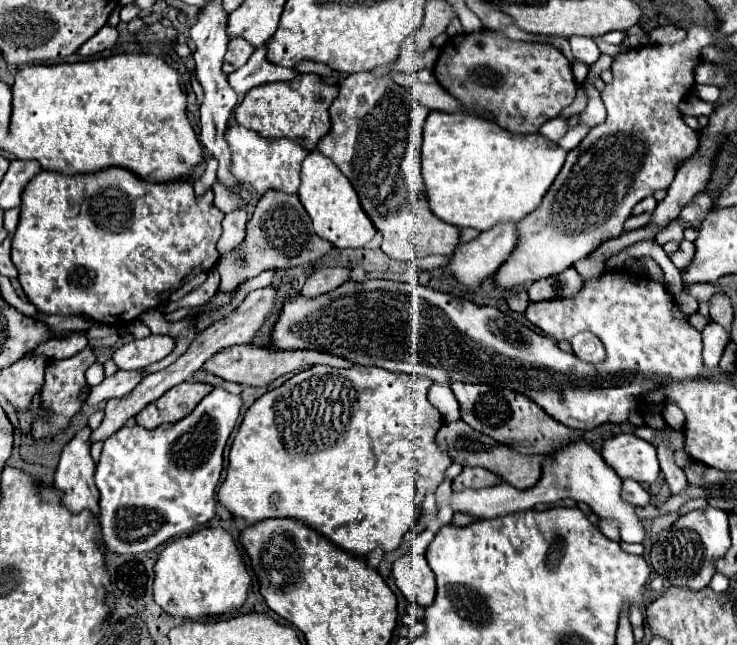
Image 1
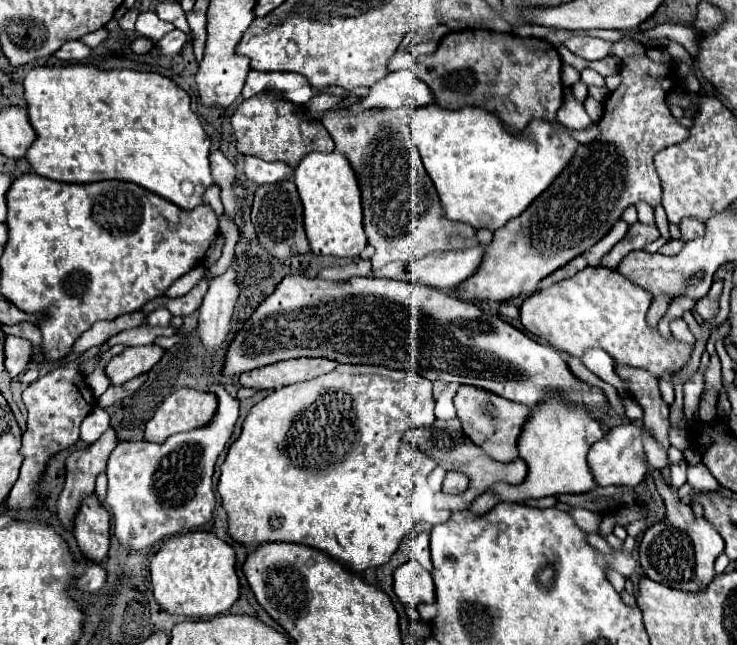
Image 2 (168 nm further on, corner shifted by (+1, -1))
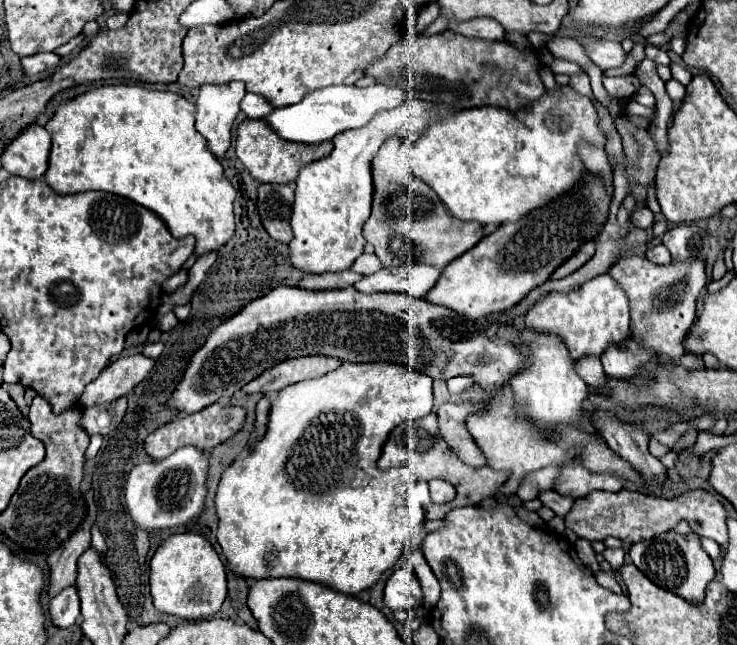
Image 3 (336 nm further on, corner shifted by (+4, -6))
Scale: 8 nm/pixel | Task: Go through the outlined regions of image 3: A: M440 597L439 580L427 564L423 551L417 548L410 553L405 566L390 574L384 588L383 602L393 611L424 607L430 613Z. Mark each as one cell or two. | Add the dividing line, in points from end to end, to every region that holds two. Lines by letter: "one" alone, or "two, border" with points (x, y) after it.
A: two, border (408, 562), (420, 584), (422, 606)

